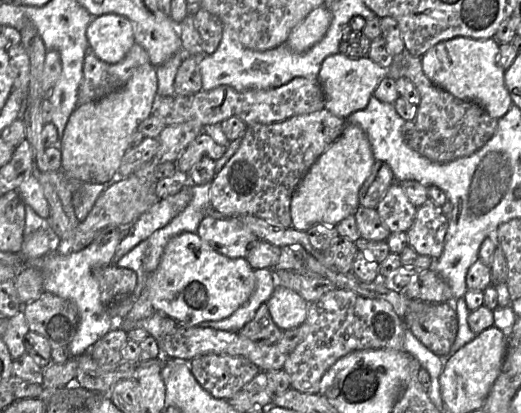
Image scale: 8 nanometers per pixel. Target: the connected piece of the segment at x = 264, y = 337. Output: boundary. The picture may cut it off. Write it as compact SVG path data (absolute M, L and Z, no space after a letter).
M266 302L258 308L253 319L240 330L242 336L260 345L275 344L283 332L284 330L273 321Z

